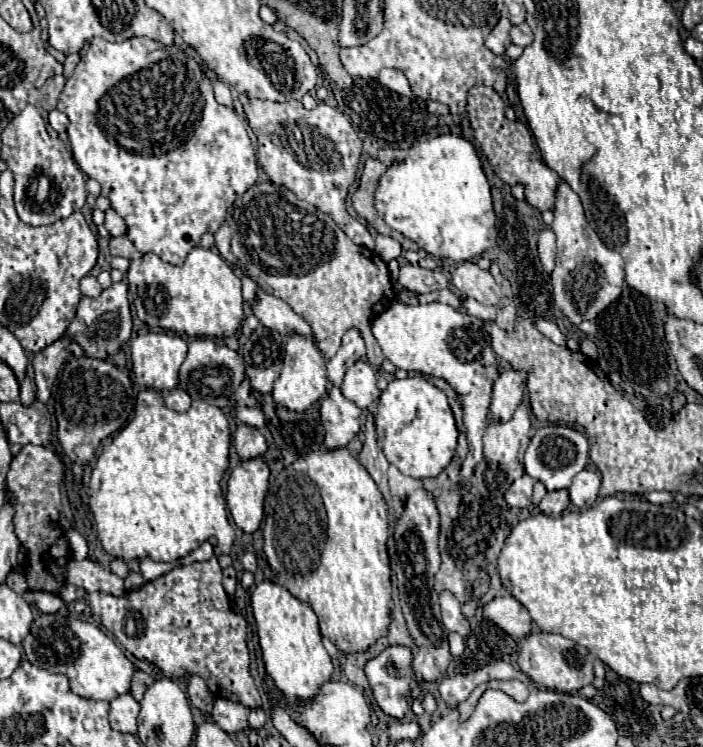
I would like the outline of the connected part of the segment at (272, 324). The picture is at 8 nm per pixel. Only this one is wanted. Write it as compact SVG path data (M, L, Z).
M264 290L256 292L256 298L250 302L250 308L252 314L270 330L276 330L280 334L300 332L304 336L312 336L312 328L304 318L296 316L286 302L272 294L266 294Z

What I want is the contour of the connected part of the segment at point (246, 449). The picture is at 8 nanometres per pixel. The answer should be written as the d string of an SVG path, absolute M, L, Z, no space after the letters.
M240 424L234 432L234 446L236 446L236 452L242 460L248 460L248 458L258 458L266 452L266 442L264 442L264 436L252 428L252 426L246 426L246 424Z

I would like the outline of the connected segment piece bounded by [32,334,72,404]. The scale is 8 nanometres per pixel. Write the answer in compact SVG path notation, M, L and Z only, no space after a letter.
M64 334L62 338L58 338L56 342L52 342L50 346L46 346L44 350L40 350L34 360L32 360L32 366L34 366L34 374L36 374L36 398L40 402L48 402L50 398L50 388L62 368L62 364L66 362L68 358L68 346L72 344L72 338L68 334Z

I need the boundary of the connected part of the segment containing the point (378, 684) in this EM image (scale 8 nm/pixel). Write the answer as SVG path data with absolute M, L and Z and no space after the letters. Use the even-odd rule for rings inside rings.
M388 646L364 666L366 678L378 706L394 718L402 718L410 708L406 696L412 682L412 650L408 646Z

